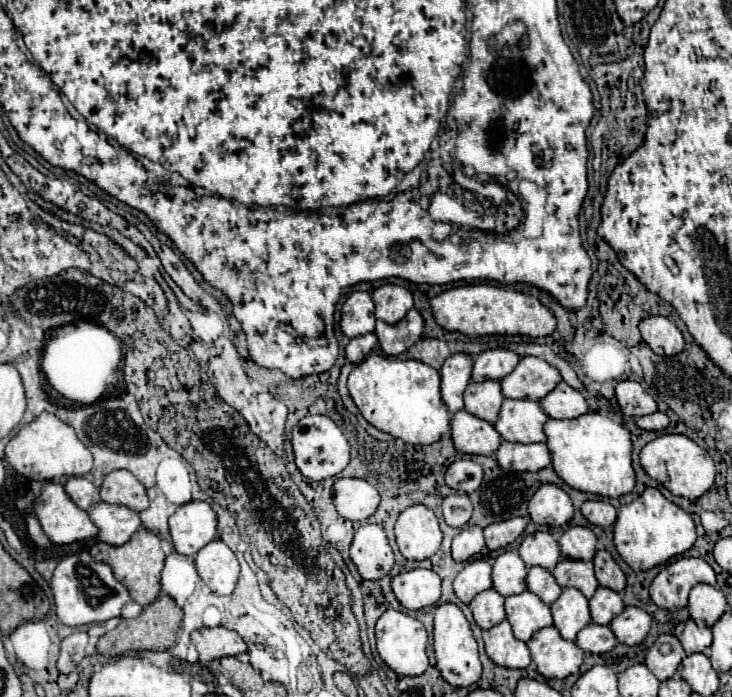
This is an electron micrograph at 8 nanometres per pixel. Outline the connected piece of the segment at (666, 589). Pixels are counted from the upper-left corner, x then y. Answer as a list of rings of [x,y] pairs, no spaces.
[[[678,558],[658,572],[650,586],[656,606],[678,610],[688,604],[690,588],[698,582],[716,584],[716,574],[704,558]]]

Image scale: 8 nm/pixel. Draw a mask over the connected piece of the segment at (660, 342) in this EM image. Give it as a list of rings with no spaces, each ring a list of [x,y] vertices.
[[[650,316],[642,320],[640,334],[658,356],[680,354],[686,346],[682,332],[666,316]]]

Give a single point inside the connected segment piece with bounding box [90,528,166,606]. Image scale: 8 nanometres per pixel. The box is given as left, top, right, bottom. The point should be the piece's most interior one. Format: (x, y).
(138, 563)

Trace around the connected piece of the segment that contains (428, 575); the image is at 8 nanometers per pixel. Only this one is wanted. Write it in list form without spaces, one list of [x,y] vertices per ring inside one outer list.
[[[428,568],[400,572],[392,578],[392,592],[408,610],[434,606],[440,600],[440,576]]]

